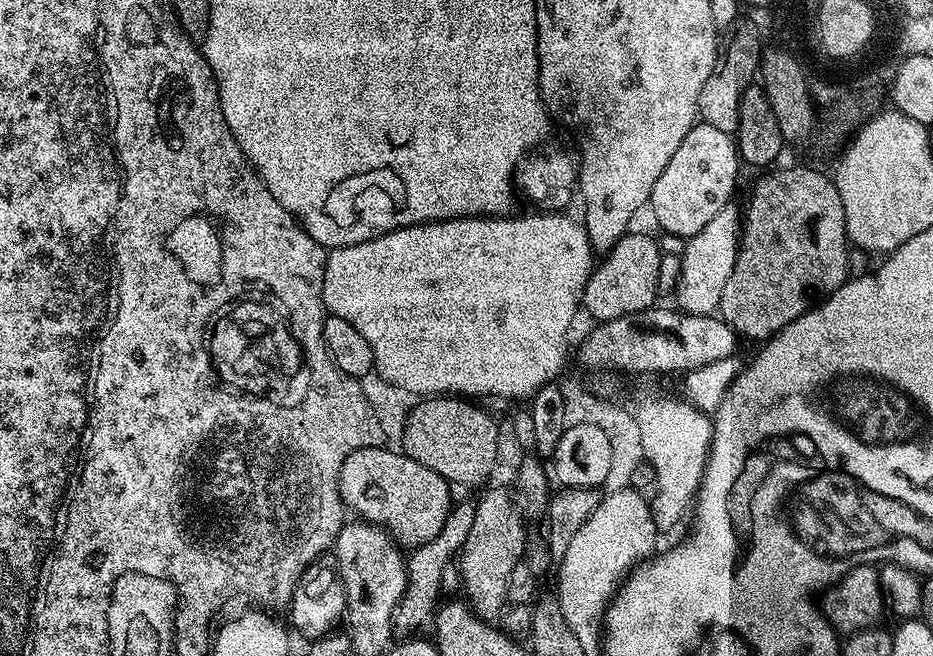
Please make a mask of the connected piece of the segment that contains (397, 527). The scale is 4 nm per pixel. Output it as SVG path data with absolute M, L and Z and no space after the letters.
M388 446L379 448L363 448L354 450L346 462L342 462L340 471L340 499L344 501L345 509L357 512L361 521L369 524L379 524L389 533L397 544L405 549L413 550L420 544L430 542L438 535L452 510L453 489L448 481L442 479L430 466L422 466L422 462L414 462L414 458L404 455L403 451L391 452Z

